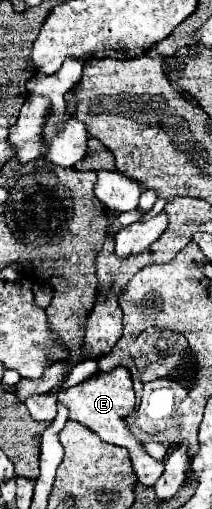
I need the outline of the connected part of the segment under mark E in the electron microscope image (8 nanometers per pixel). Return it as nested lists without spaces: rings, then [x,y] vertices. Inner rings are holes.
[[[114,368],[112,372],[98,372],[92,378],[80,382],[78,386],[72,386],[68,390],[62,390],[58,394],[58,400],[62,400],[62,404],[66,404],[68,412],[70,412],[70,420],[80,422],[82,426],[90,428],[92,432],[96,432],[104,442],[112,442],[118,444],[122,448],[126,448],[130,452],[130,460],[132,460],[132,468],[134,474],[138,478],[140,484],[144,486],[152,486],[158,476],[164,470],[164,464],[150,458],[144,450],[142,444],[132,436],[132,432],[126,426],[126,416],[132,414],[136,400],[134,400],[134,390],[132,390],[132,380],[130,380],[130,372],[126,368]]]

